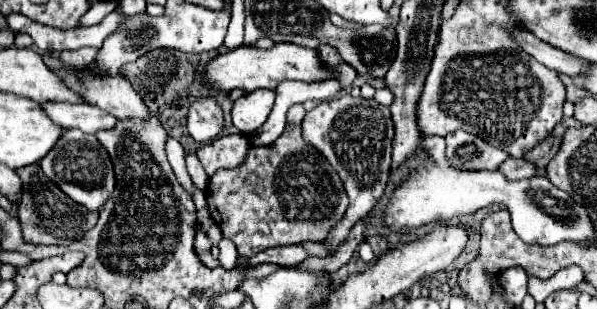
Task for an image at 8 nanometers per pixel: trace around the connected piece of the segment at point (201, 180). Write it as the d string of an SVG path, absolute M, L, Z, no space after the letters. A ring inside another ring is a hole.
M192 154L186 155L185 162L187 171L194 185L199 189L206 189L208 187L207 180L209 182L209 178L206 175L197 156Z

